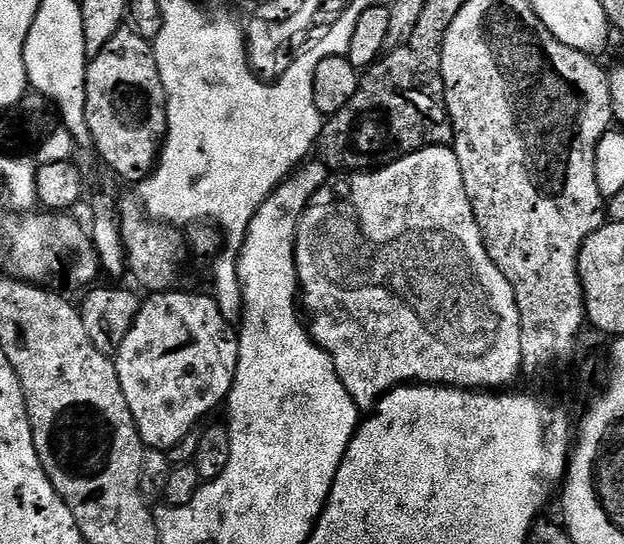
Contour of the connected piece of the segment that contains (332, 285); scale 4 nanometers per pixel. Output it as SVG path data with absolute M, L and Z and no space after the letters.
M449 146L420 148L418 152L390 159L386 164L389 164L386 168L378 167L376 170L330 175L329 181L317 191L299 222L295 262L299 296L303 301L309 335L328 354L331 362L335 362L335 370L343 386L347 386L347 394L351 394L361 410L376 408L383 396L402 386L444 386L449 390L508 389L505 387L515 383L517 375L523 372L521 314L511 282L507 282L503 270L499 270L499 266L495 266L487 254L471 198L467 198L467 186L463 182L463 170L459 166L457 153Z

